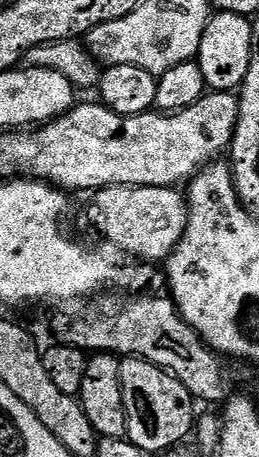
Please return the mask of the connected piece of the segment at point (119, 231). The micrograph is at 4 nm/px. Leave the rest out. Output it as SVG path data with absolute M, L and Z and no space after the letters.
M122 184L116 188L101 188L94 193L95 220L99 223L99 232L115 248L128 252L131 256L140 256L143 260L166 261L171 251L177 246L177 242L183 233L183 227L187 225L187 201L184 193L178 187L158 188L157 186L133 186Z

